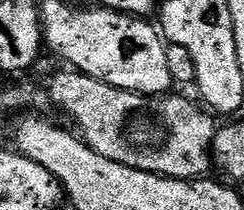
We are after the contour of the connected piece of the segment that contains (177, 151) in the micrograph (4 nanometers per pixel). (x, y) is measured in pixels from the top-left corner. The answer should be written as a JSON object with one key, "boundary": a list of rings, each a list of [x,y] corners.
{"boundary":[[[66,71],[58,73],[50,81],[50,101],[62,113],[74,120],[73,128],[83,141],[90,146],[95,155],[161,177],[171,177],[177,181],[202,179],[212,169],[212,146],[216,132],[215,118],[201,104],[189,101],[186,97],[163,95],[146,97],[142,93],[133,93],[112,87],[100,79],[92,79],[86,73]]]}

